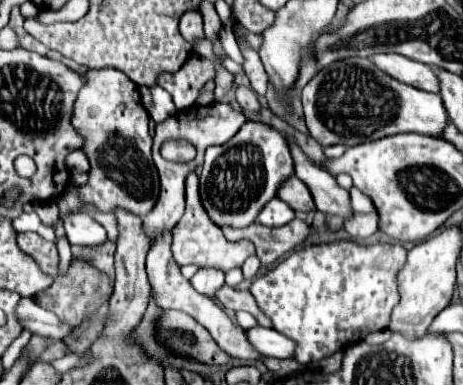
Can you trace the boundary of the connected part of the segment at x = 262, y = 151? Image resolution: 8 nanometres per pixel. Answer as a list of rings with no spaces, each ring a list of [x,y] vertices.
[[[248,119],[228,143],[206,149],[200,173],[202,205],[218,227],[248,227],[290,175],[294,175],[294,161],[282,133],[272,125]]]

